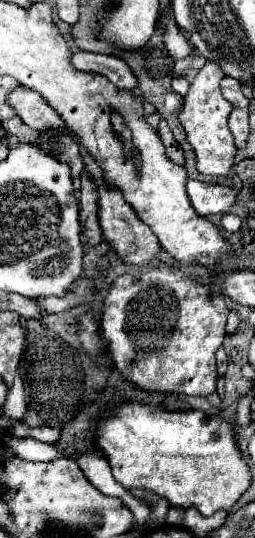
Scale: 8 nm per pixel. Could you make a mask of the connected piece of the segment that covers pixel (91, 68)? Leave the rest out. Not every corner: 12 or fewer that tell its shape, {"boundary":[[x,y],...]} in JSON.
{"boundary":[[74,54],[78,70],[104,74],[122,90],[136,88],[134,72],[118,56]]}

